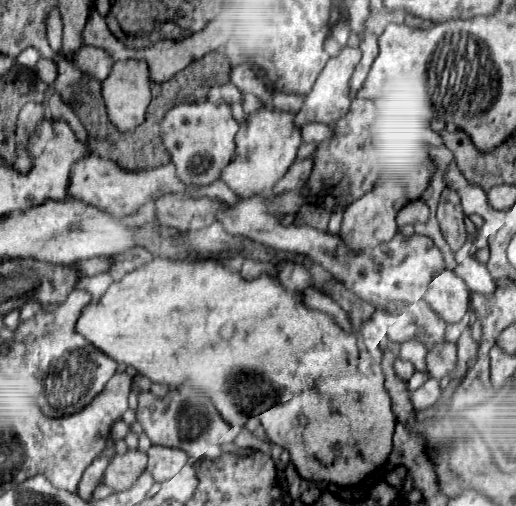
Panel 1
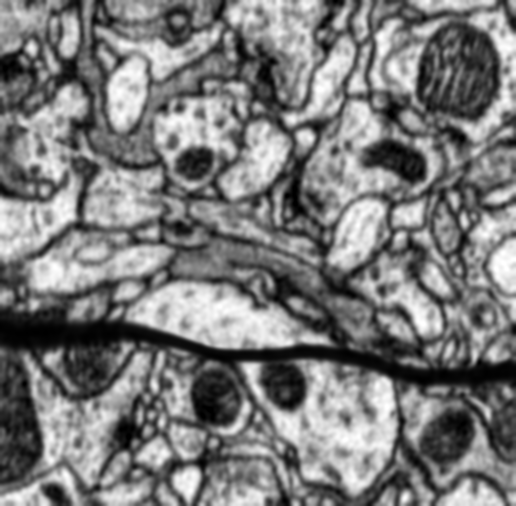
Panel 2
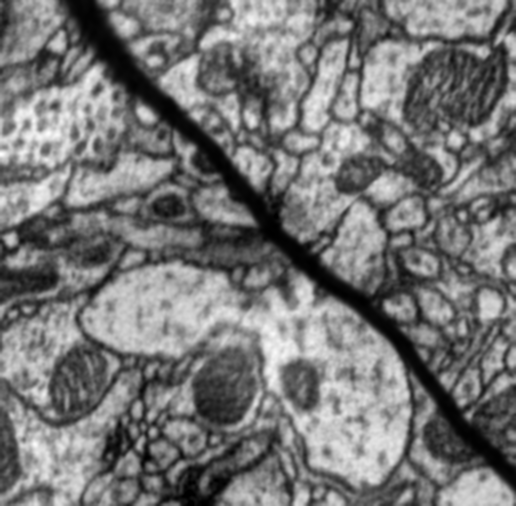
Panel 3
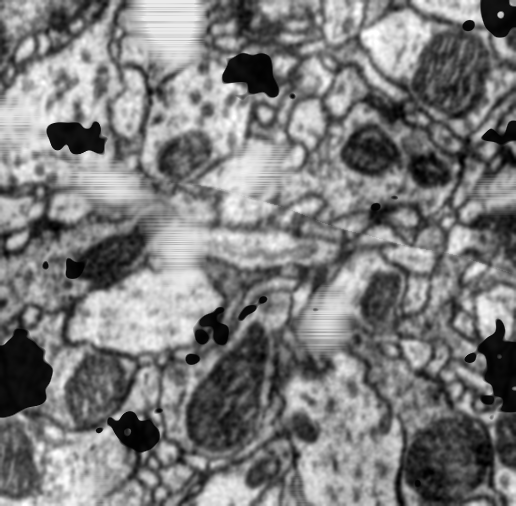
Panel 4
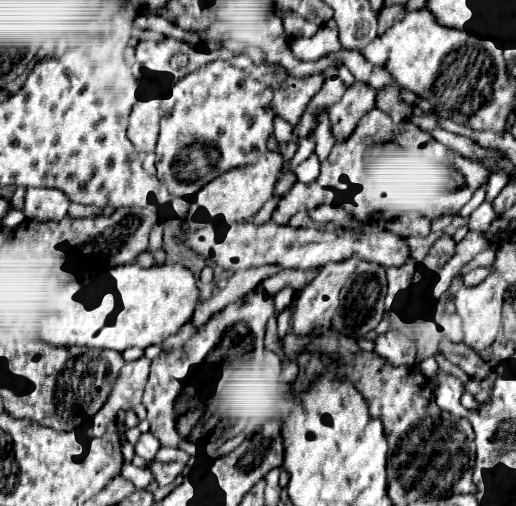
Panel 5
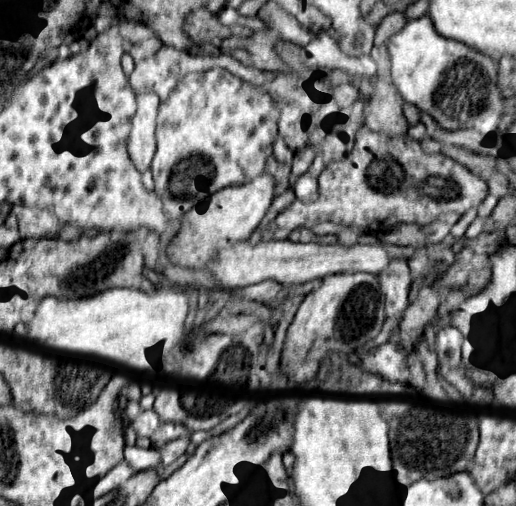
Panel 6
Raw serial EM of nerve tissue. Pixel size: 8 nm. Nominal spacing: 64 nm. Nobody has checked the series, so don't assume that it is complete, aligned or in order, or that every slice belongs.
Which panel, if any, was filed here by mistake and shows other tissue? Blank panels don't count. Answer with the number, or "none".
none

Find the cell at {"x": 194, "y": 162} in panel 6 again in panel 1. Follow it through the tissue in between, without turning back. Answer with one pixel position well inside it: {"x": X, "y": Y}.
{"x": 200, "y": 138}

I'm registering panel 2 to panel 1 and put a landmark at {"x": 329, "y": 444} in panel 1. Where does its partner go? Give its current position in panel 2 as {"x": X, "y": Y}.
{"x": 332, "y": 441}

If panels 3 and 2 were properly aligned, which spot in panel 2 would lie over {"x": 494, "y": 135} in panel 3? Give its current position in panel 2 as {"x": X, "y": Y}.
{"x": 486, "y": 137}

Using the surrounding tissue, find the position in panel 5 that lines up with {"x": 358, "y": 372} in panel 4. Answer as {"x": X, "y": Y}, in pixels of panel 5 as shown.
{"x": 343, "y": 367}

